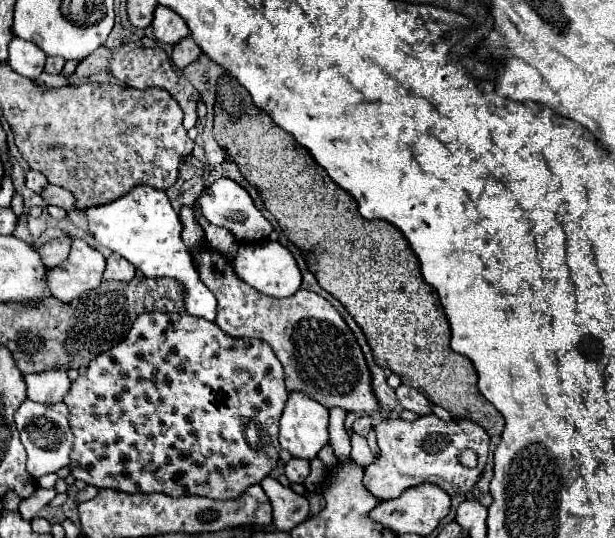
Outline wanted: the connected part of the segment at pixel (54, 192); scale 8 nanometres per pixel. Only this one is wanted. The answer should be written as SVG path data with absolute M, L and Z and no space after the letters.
M52 184L46 186L46 190L42 192L42 198L44 198L46 204L54 204L58 208L64 208L66 212L78 212L76 198L68 190L64 190L60 186L52 186Z

